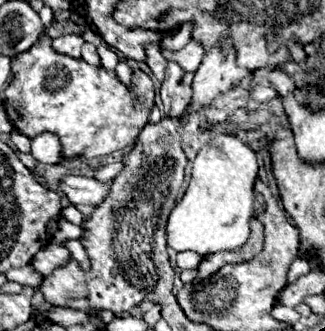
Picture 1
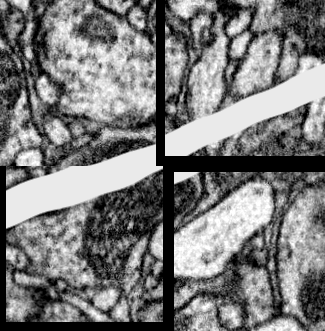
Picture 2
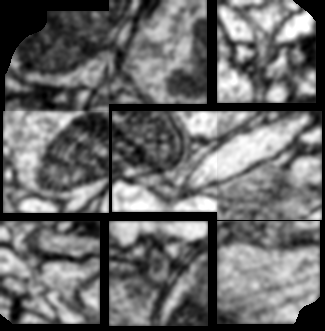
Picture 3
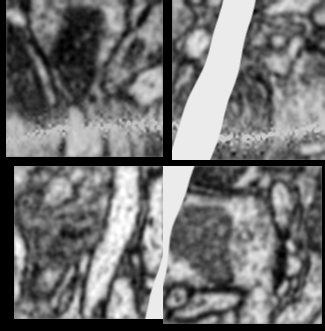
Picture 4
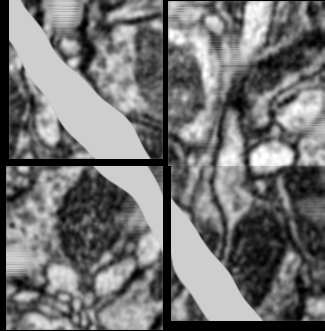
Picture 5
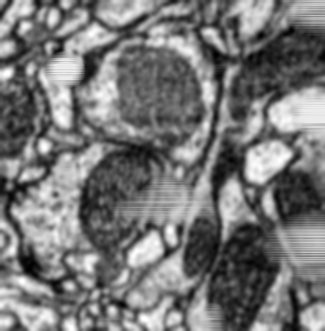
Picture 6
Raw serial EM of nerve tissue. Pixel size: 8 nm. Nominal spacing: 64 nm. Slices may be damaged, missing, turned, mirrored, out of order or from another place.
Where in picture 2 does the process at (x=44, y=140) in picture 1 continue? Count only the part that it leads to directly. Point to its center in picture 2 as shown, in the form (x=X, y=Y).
(x=50, y=95)

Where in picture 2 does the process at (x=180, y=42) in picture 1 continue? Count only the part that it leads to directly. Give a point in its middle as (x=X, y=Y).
(x=244, y=18)

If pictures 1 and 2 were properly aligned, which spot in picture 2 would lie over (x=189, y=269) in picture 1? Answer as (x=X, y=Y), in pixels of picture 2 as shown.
(x=152, y=279)

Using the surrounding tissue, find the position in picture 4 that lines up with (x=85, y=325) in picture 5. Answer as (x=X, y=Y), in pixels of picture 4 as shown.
(x=211, y=5)

